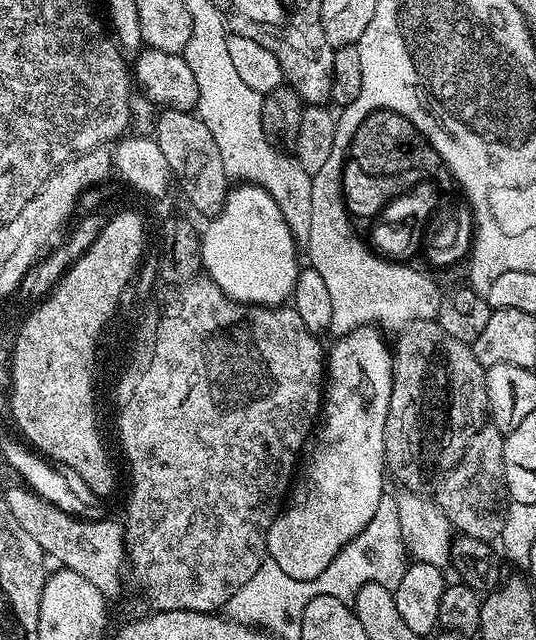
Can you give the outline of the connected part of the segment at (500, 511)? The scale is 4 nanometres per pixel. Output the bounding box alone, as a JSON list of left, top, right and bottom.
[432,424,508,542]

